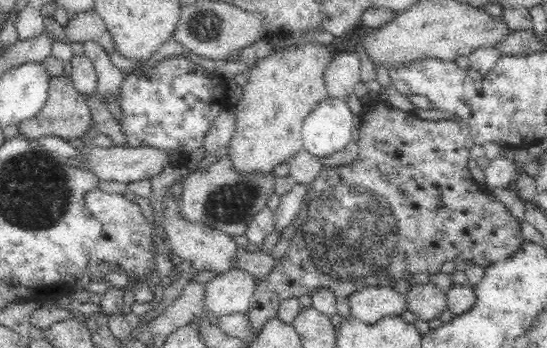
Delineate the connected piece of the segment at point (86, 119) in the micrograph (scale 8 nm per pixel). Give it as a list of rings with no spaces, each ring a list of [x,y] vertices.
[[[62,75],[50,79],[45,105],[37,115],[34,115],[33,119],[20,123],[17,130],[19,135],[23,135],[28,140],[36,140],[50,135],[69,141],[70,139],[81,138],[92,126],[93,121],[88,109],[87,98],[78,94],[72,79]]]

